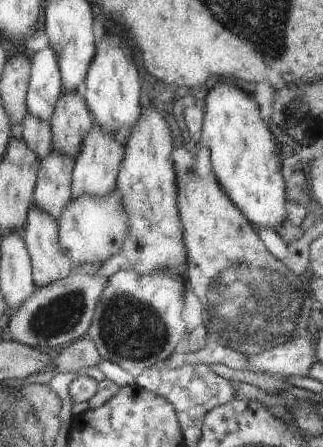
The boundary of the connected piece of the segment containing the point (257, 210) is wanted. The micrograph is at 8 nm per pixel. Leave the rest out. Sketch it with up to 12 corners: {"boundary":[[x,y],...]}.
{"boundary":[[239,87],[209,91],[199,137],[257,227],[286,218],[281,153]]}

